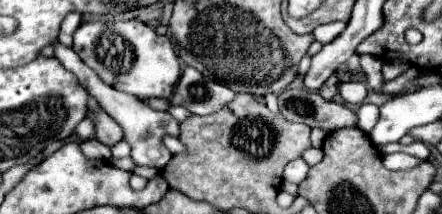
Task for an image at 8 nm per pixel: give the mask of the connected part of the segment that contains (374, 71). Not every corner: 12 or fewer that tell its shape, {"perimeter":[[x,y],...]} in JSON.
{"perimeter":[[360,55],[368,88],[380,89],[385,83],[382,61],[372,55]]}

